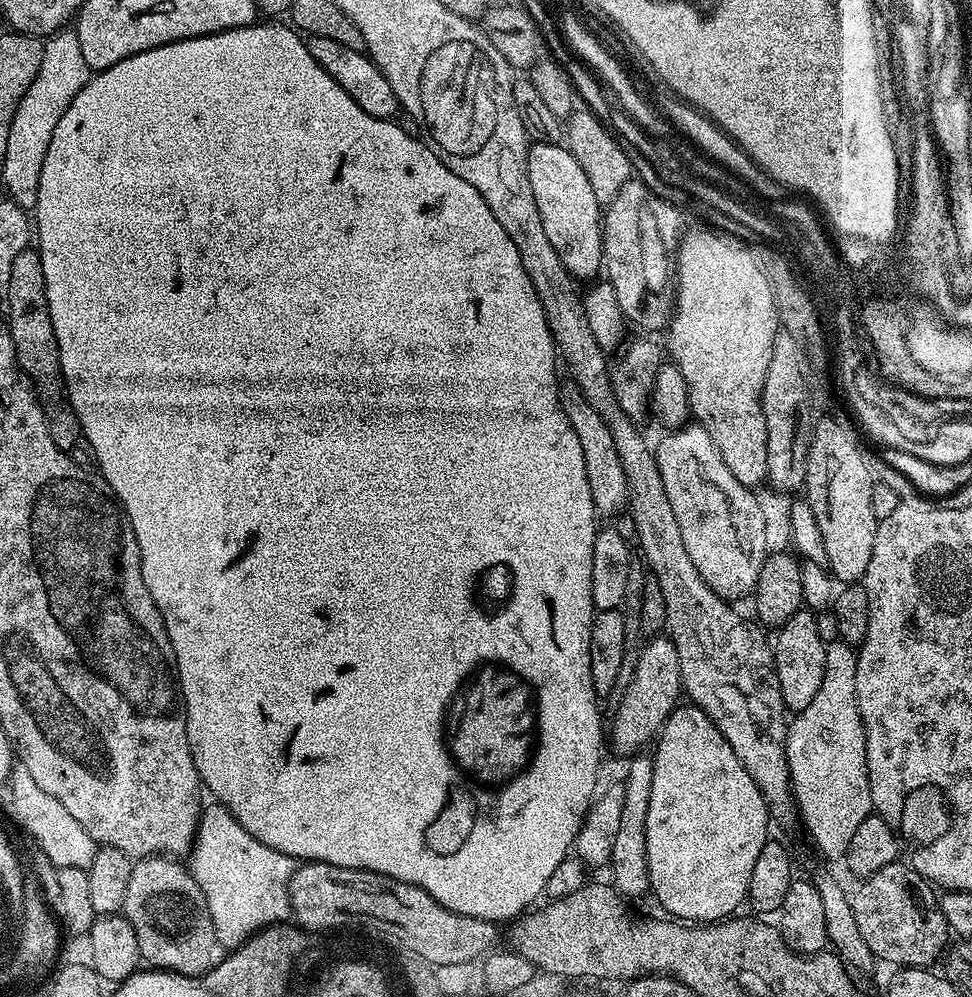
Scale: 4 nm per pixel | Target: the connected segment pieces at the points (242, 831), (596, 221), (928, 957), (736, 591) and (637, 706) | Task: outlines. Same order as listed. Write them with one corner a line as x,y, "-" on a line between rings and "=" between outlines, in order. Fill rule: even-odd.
219,802
208,804
208,816
201,816
196,827
196,842
190,853
190,871
202,894
206,894
206,906
210,906
210,918
214,918
214,934
218,938
221,949
231,950
245,944
256,932
284,921
283,911
288,911
292,903
288,898
290,868
297,868
297,861
291,856
282,854
254,838
250,830
246,830
242,821
235,820
232,813
=
533,143
528,150
528,177
530,178
530,190
534,190
534,202
538,202
538,214
542,214
542,227
546,230
546,238
550,238
550,242
554,245
554,250
558,250
558,258
562,258
562,266
566,266
566,270
571,274
577,281
583,282
583,280
591,281
593,278
591,276
601,275
602,265
604,263
604,230
602,227
602,206
598,202
598,198
594,194
594,186
590,186
590,178
586,178
586,170
582,170
582,166
578,166
578,162
574,158
574,154
569,152
567,147
563,143
559,144
538,144
=
897,862
890,866
882,866
878,874
870,874
859,881
856,893
851,893
854,921
862,939
872,951
877,961
885,960
888,964
896,964
900,968
928,968
945,955
950,944
948,923
940,909
940,902
933,885
921,878
912,869
911,863
=
695,422
664,434
654,444
654,455
658,474
662,474
662,486
666,486
666,498
670,498
674,518
678,518
678,530
682,530
682,546
686,546
686,554
690,554
690,562
694,562
698,574
702,574
704,580
710,580
718,589
717,595
729,602
736,602
747,592
749,595
758,582
762,562
770,555
768,520
764,517
763,506
756,501
757,493
742,486
742,482
730,474
730,466
722,462
714,438
=
664,634
649,639
640,650
638,670
634,670
630,686
619,697
620,709
616,712
616,721
610,724
611,747
613,744
618,751
627,754
639,753
643,749
640,747
648,739
651,741
676,711
682,700
683,687
675,642

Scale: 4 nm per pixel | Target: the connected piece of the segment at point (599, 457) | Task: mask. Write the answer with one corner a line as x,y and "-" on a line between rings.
561,383
560,405
570,426
574,426
574,434
578,434
578,442
582,445
582,458
586,458
586,482
590,482
590,494
597,513
601,517
619,517
629,507
628,482
626,470
622,470
622,462
614,446
614,434
610,426
604,421
602,414
598,414
598,410
590,406
590,402
580,393
577,384

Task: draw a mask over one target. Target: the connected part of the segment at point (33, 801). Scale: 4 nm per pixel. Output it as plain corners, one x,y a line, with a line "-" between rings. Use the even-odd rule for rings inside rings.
23,766
13,767
10,777
11,784
10,806
23,810
25,823
28,824
28,828
32,828
36,832
37,836
40,836
41,843
51,853
53,860
59,861
61,868
74,866
87,870
94,862
98,849
92,835
82,826
78,826
78,822
74,822
74,817
66,811
66,806
62,806
62,802
58,802
58,798
50,798
50,794
46,794
46,790
42,790
42,786
38,786
38,782
34,782
34,778
30,778
30,770
26,770

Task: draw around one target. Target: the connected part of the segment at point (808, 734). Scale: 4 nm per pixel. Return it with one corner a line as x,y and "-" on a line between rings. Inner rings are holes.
851,644
827,645
822,686
818,686
810,706
791,717
786,738
786,758
799,819
808,827
817,850
828,860
847,857
858,826
874,812
866,770
866,734
856,697
857,655

